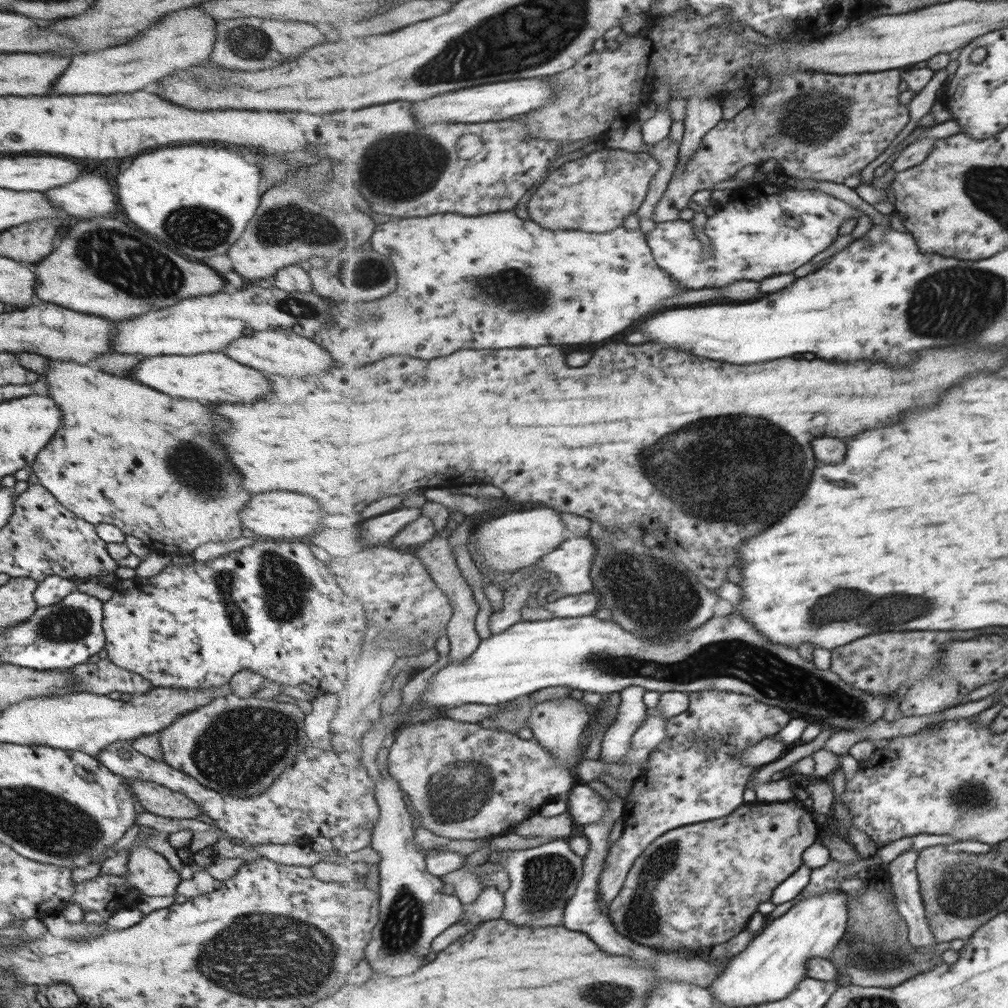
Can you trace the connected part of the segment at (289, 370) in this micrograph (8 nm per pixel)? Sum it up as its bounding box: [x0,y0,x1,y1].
[220,329,336,377]

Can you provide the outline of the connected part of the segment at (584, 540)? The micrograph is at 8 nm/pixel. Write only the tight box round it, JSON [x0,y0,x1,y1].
[542,535,597,596]

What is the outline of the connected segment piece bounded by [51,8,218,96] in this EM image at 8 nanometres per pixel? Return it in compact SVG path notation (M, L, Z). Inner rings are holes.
M200 8L178 10L170 18L164 18L156 26L152 24L150 30L144 30L138 38L122 46L74 58L62 78L53 82L52 94L106 96L142 90L144 86L158 82L171 72L206 62L217 47L217 25L218 22Z

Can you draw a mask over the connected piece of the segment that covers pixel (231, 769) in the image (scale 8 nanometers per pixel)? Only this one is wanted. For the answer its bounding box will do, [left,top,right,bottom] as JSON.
[159,694,310,798]

